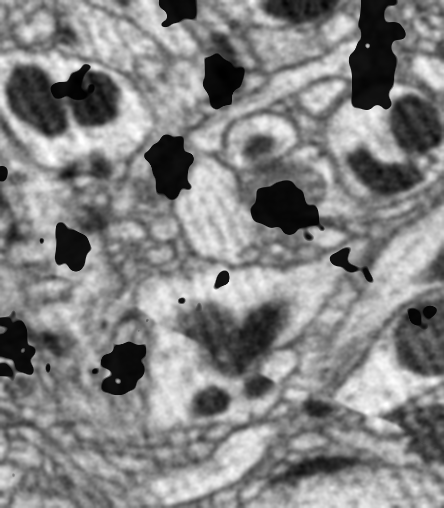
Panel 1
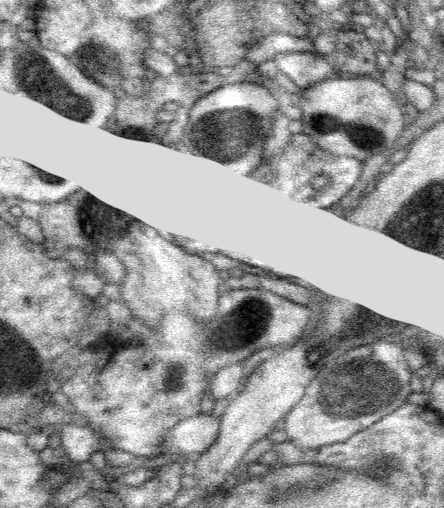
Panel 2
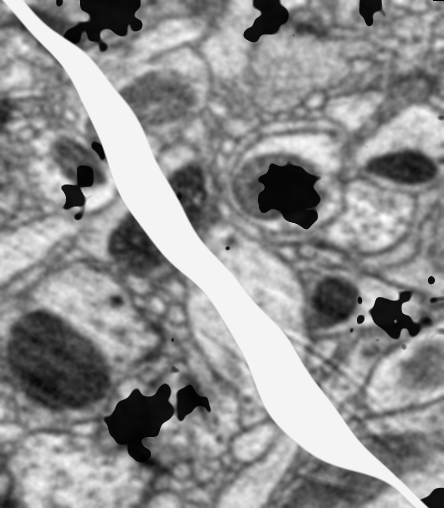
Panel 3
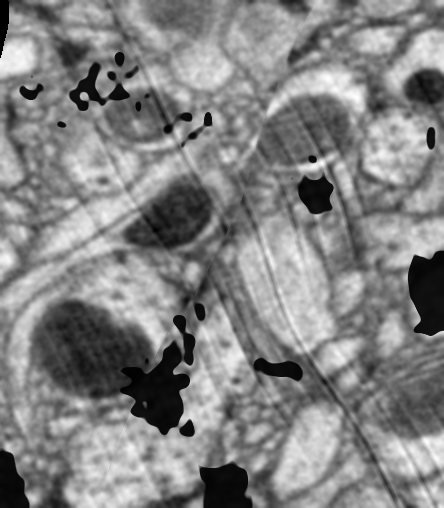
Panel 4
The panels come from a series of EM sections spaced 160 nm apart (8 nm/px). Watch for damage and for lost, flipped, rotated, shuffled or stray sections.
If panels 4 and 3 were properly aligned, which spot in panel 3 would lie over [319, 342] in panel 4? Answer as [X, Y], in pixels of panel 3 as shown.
[260, 423]

